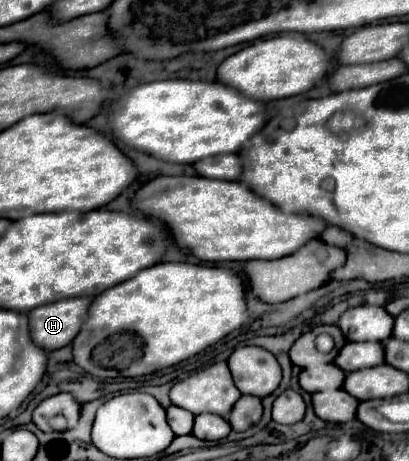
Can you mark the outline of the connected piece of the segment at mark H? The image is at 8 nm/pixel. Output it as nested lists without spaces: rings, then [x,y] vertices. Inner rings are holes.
[[[93,297],[61,299],[29,311],[31,341],[45,351],[69,345],[79,333],[91,301]]]

